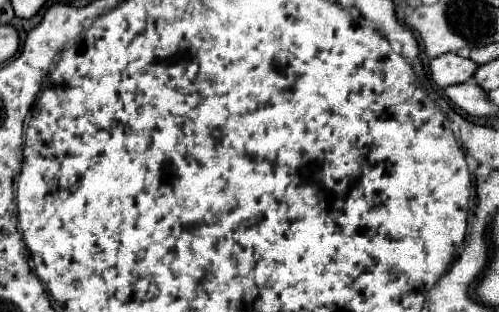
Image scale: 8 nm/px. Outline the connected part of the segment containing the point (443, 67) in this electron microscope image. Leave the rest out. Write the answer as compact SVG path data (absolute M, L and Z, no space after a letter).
M445 53L445 55L439 55L439 57L429 61L431 79L439 87L449 87L449 85L465 83L465 81L473 79L475 69L477 69L477 65L471 59L459 57L455 53Z

